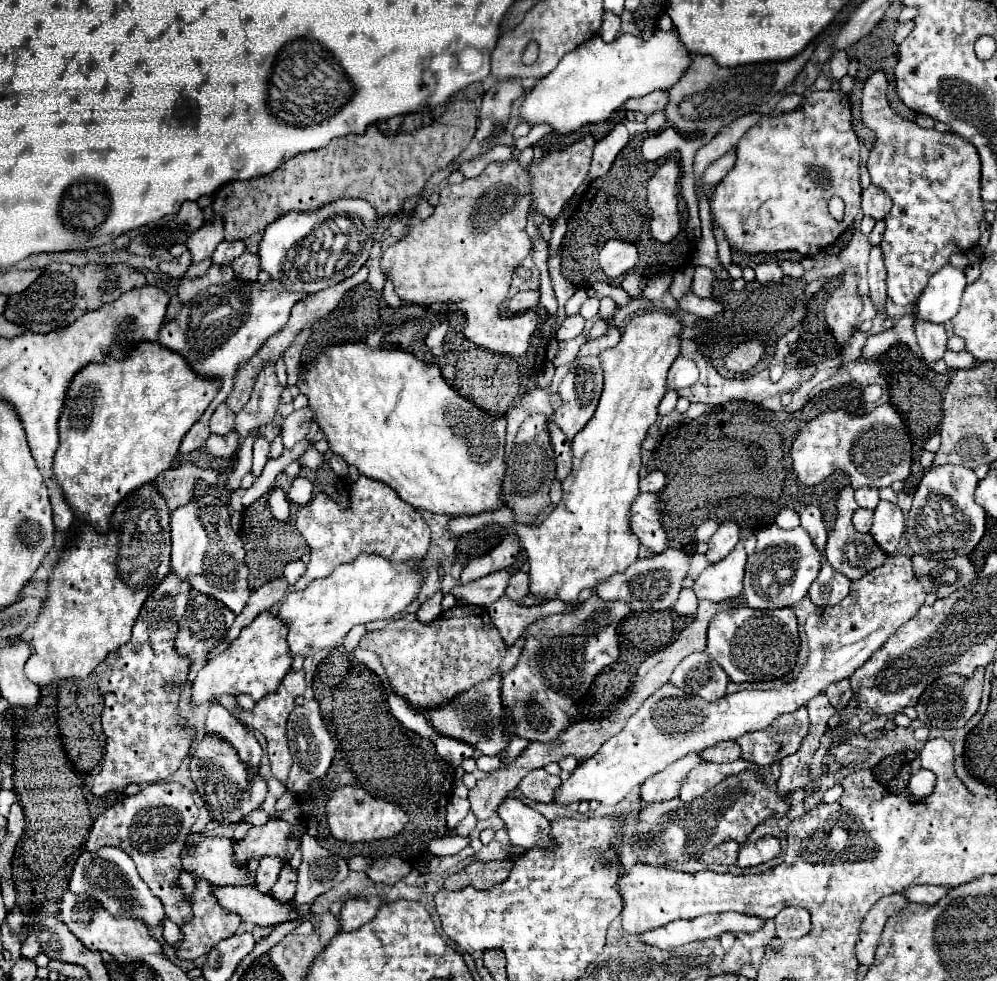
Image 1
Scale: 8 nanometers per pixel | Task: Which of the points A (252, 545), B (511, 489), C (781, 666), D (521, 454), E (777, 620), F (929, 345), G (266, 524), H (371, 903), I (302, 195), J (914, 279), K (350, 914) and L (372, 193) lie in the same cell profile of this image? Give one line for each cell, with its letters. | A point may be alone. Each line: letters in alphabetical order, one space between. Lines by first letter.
A G
B D
C E
F
H K
I L
J

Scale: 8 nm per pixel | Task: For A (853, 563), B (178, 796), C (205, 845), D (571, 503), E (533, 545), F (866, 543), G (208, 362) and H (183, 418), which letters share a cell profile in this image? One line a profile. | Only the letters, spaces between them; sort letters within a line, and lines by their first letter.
A F
B
C
D E
G
H

